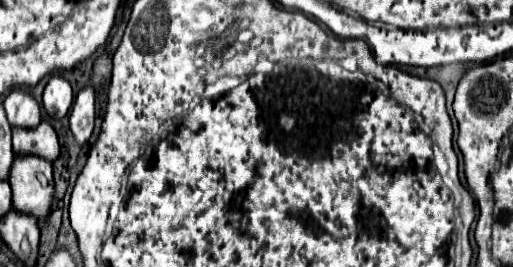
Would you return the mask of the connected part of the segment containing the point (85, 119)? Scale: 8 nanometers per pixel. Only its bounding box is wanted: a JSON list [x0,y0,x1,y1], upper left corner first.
[70,87,94,145]

